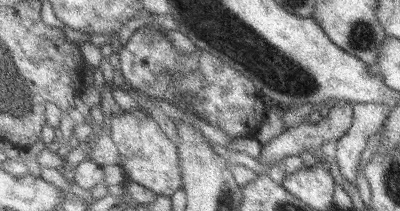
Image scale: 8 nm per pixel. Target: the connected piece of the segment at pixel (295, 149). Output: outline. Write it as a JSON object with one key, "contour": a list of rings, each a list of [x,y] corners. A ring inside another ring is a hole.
{"contour":[[[340,102],[331,108],[329,115],[319,123],[311,124],[304,122],[299,126],[289,128],[278,137],[272,138],[268,144],[263,146],[260,158],[258,158],[261,166],[263,166],[260,175],[269,177],[271,167],[284,158],[299,156],[302,152],[307,152],[314,156],[314,152],[320,149],[322,143],[330,140],[338,141],[353,126],[353,106],[352,103]]]}

